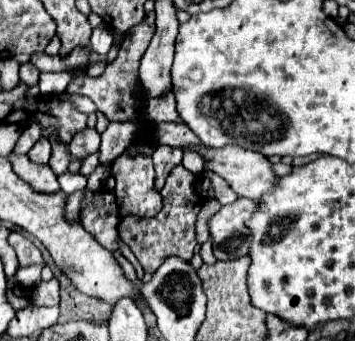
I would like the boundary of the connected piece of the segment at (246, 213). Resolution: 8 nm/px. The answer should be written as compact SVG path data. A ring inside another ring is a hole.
M237 199L225 205L209 219L209 231L213 237L213 253L217 259L237 259L249 251L247 219L257 211L257 201Z

